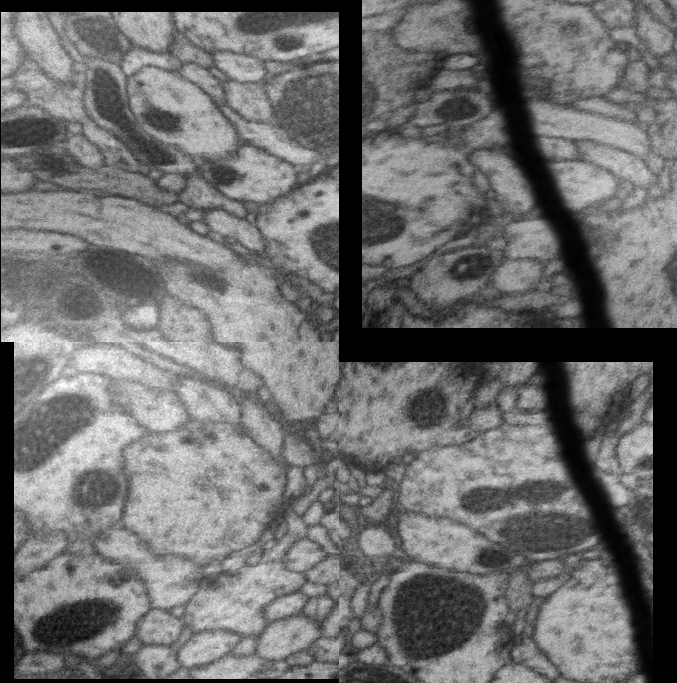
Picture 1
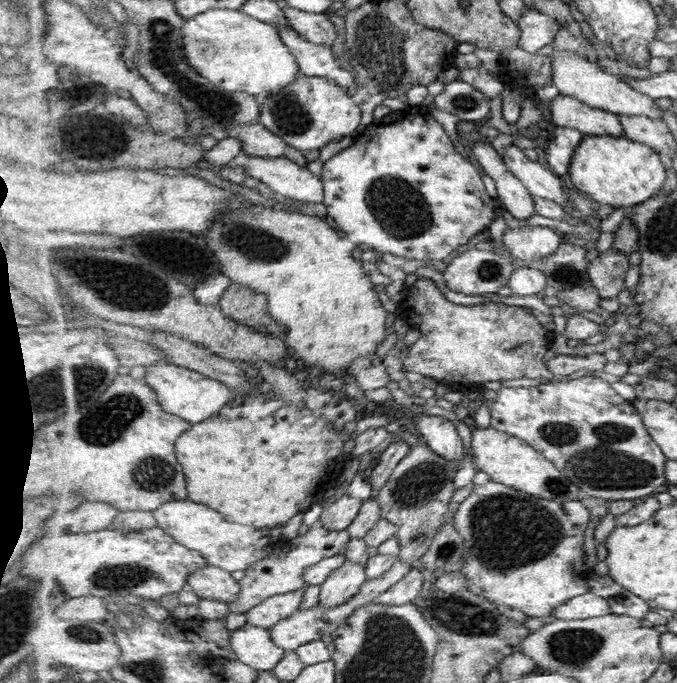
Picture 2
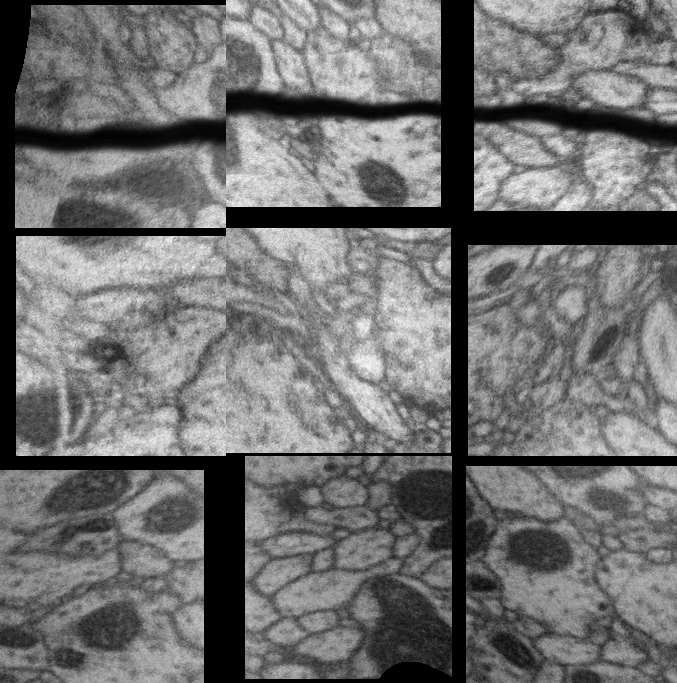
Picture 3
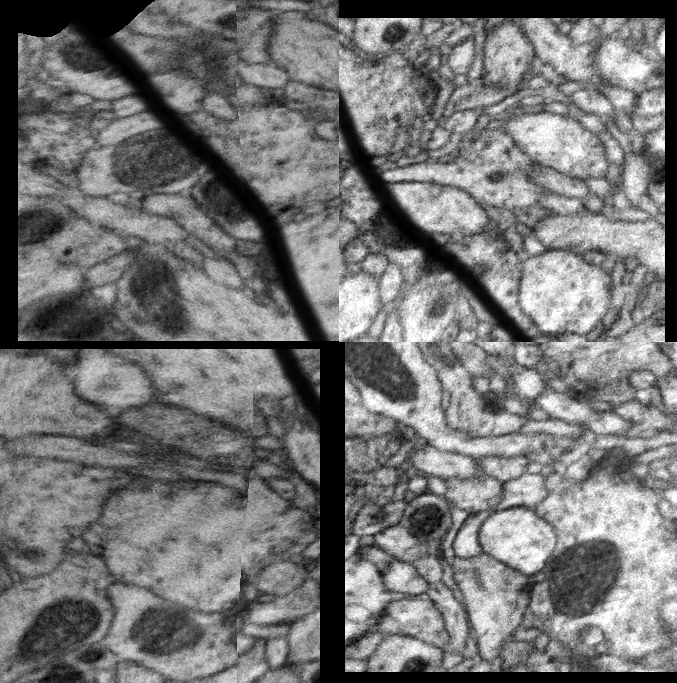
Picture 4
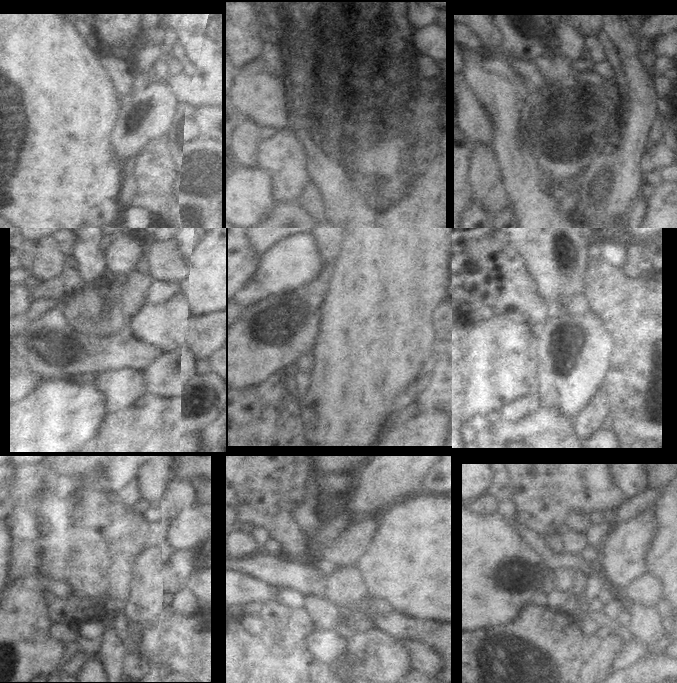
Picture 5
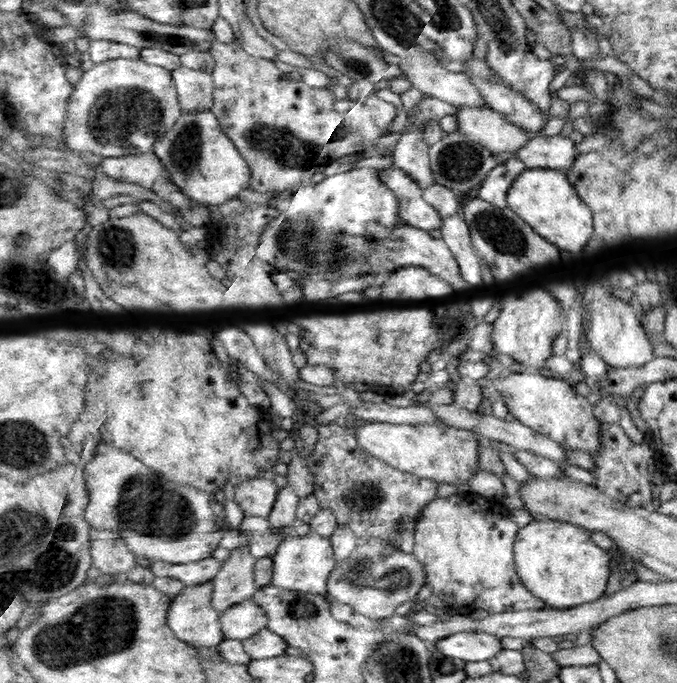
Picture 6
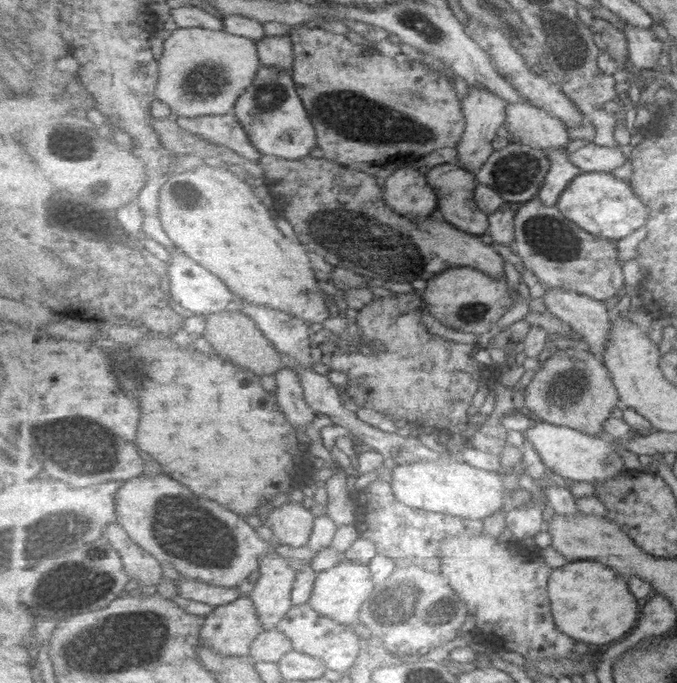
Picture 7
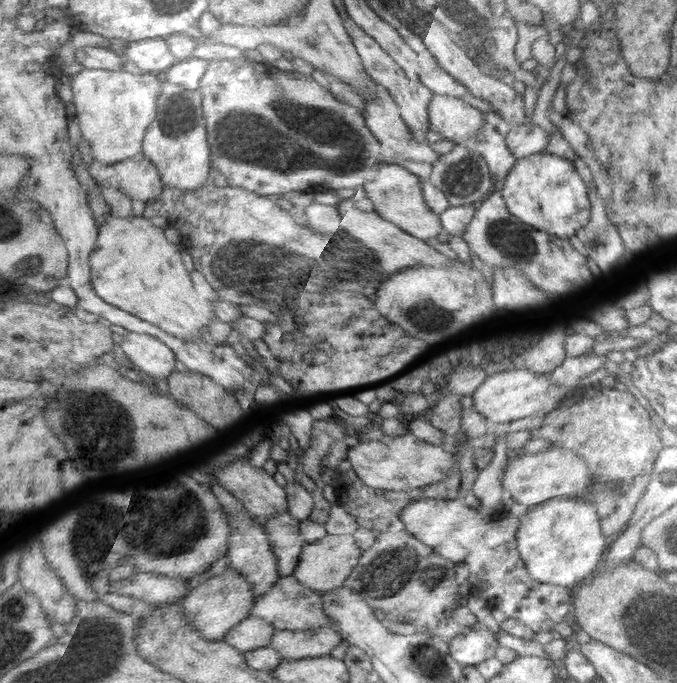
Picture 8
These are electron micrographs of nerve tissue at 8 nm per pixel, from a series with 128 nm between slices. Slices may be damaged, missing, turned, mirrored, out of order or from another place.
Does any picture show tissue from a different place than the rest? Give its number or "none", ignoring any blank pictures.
5

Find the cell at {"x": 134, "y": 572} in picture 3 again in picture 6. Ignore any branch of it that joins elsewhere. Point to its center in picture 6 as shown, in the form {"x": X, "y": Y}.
{"x": 111, "y": 555}

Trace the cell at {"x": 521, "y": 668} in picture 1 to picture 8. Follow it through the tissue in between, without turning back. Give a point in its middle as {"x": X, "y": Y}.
{"x": 474, "y": 648}

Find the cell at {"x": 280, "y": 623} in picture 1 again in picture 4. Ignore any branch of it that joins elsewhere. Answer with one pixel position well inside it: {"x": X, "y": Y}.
{"x": 352, "y": 309}

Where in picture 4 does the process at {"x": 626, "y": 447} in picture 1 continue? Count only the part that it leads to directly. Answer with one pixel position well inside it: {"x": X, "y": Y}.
{"x": 624, "y": 66}

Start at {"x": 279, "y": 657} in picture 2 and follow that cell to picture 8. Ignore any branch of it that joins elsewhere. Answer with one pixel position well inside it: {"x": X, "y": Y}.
{"x": 223, "y": 601}

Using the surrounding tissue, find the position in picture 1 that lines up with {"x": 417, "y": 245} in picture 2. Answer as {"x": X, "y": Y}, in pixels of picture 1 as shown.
{"x": 391, "y": 247}

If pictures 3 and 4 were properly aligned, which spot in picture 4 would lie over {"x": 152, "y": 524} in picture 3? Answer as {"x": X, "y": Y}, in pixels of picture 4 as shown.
{"x": 142, "y": 649}

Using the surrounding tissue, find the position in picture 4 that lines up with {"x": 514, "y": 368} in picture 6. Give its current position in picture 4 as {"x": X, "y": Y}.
{"x": 497, "y": 111}

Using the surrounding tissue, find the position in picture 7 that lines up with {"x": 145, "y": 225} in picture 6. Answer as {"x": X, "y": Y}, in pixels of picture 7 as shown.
{"x": 218, "y": 184}

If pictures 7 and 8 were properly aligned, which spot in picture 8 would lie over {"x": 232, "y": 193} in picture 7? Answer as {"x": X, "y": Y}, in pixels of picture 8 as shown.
{"x": 151, "y": 251}

